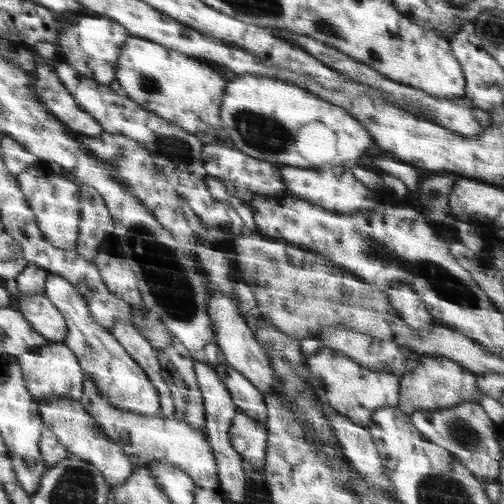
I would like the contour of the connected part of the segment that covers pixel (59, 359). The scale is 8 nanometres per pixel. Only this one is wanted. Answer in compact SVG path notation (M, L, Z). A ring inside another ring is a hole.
M51 341L44 346L28 350L17 356L23 377L28 382L28 390L38 403L47 403L52 399L80 400L85 380L84 370L80 367L75 352L63 341Z

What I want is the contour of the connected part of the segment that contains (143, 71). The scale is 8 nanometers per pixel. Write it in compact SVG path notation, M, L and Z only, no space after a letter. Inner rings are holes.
M132 35L115 64L115 86L144 110L179 124L190 134L203 139L204 144L232 144L222 119L226 78L220 76L220 70L214 72L210 64L204 66L177 50Z

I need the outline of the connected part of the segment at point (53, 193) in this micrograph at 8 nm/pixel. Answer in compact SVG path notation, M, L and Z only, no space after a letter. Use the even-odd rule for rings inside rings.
M38 160L34 166L20 172L16 178L20 178L20 190L28 194L28 202L32 202L32 210L35 211L40 231L48 238L51 246L59 247L64 251L74 251L78 240L76 220L81 220L81 212L78 210L82 210L82 206L78 206L78 186L54 174L48 166L49 164Z

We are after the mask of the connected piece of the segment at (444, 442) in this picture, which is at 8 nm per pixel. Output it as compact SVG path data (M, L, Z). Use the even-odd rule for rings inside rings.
M477 401L463 402L444 409L416 411L411 421L433 443L451 451L475 477L484 483L499 480L502 472L503 447L497 435L497 424L492 421Z

